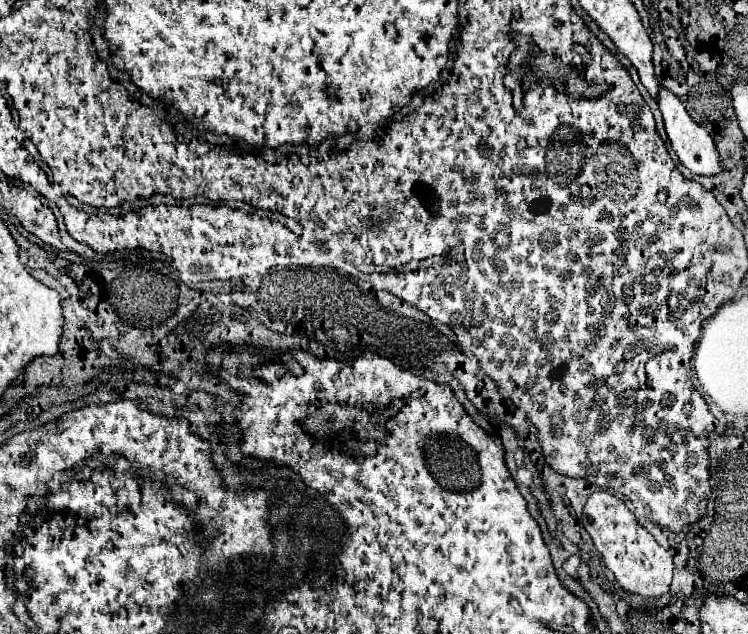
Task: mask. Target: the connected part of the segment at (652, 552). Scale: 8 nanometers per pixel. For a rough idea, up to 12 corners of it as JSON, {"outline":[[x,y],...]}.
{"outline":[[596,491],[582,525],[630,593],[660,597],[672,555],[622,499]]}

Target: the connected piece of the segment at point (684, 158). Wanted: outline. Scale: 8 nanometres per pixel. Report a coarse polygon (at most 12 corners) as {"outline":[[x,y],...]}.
{"outline":[[660,89],[666,135],[694,175],[722,173],[714,139]]}

